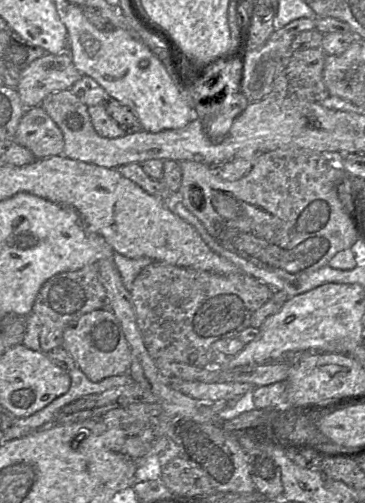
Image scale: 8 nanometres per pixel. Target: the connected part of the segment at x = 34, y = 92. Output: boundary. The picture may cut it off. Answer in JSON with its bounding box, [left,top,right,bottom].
[16,53,82,108]

